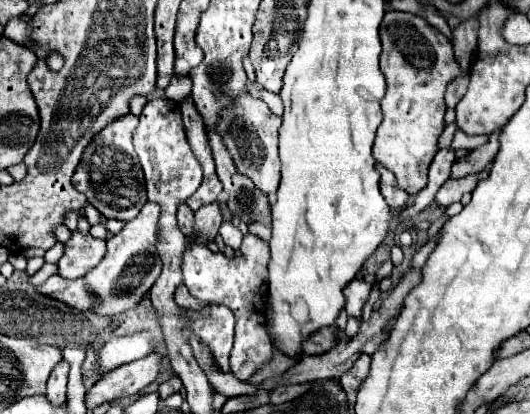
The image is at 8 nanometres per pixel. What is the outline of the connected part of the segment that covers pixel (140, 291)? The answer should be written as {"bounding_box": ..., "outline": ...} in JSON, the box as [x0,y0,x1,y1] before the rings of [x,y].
{"bounding_box":[85,201,163,315],"outline":[[[151,201],[145,203],[141,213],[133,221],[125,223],[125,227],[107,241],[107,255],[95,269],[91,269],[85,275],[89,291],[101,299],[101,305],[95,309],[95,313],[117,315],[135,307],[149,293],[151,285],[157,281],[163,269],[163,261],[155,249],[159,231],[159,213],[161,213],[159,205]]]}

